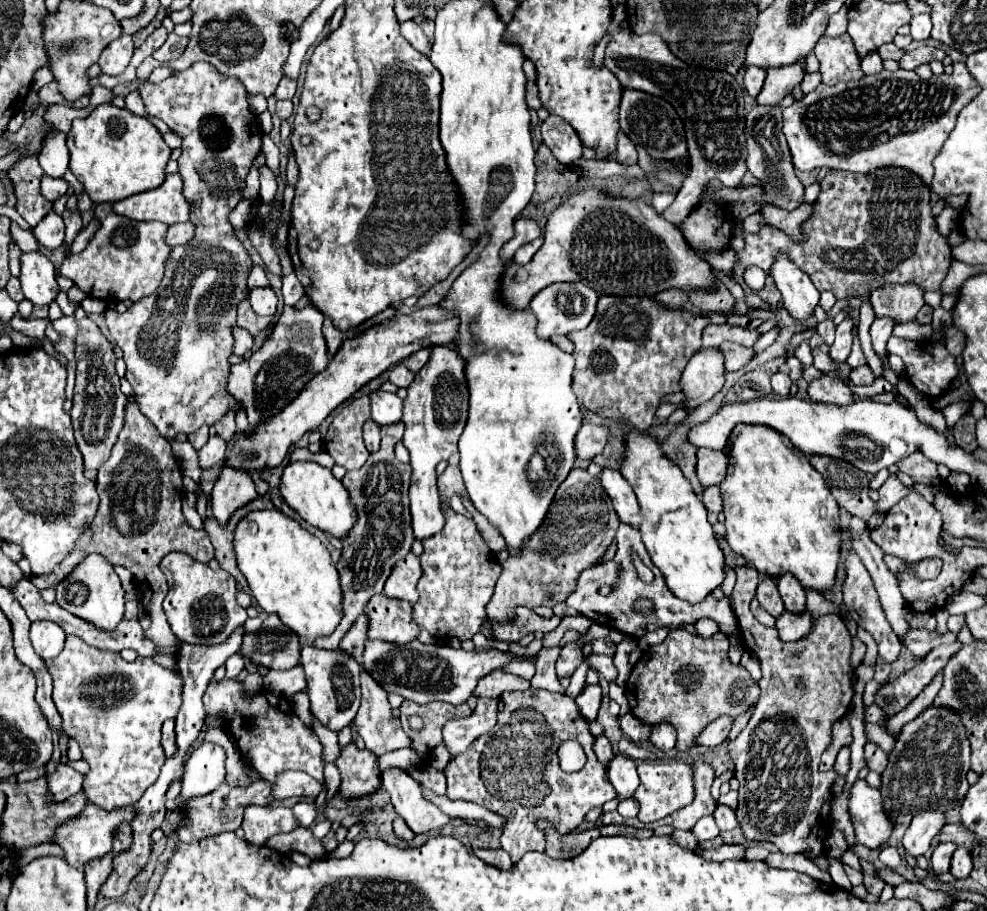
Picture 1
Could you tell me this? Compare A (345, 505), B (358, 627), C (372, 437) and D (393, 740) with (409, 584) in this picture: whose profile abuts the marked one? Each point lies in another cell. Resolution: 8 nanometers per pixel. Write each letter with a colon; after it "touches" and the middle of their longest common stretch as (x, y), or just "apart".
A: apart
B: apart
C: apart
D: apart

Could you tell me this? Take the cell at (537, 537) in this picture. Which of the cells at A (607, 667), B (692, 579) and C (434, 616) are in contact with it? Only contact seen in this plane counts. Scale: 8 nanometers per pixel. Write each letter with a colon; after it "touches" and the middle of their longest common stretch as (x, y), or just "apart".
A: apart
B: touches (610, 499)
C: touches (491, 597)

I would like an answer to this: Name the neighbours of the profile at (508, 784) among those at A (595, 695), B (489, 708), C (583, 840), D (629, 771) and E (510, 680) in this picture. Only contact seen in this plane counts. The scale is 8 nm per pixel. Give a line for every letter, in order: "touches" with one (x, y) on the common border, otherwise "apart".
A: touches (580, 712)
B: touches (483, 733)
C: touches (553, 824)
D: touches (615, 790)
E: touches (514, 690)

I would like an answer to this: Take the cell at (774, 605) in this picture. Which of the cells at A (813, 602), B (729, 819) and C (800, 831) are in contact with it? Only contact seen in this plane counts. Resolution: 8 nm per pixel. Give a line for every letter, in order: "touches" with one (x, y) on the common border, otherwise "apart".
A: apart
B: apart
C: touches (755, 591)

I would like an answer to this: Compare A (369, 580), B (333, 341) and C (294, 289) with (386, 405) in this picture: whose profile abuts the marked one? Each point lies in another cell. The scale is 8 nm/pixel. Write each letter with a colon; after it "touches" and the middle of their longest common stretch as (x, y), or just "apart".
A: touches (390, 424)
B: apart
C: apart

